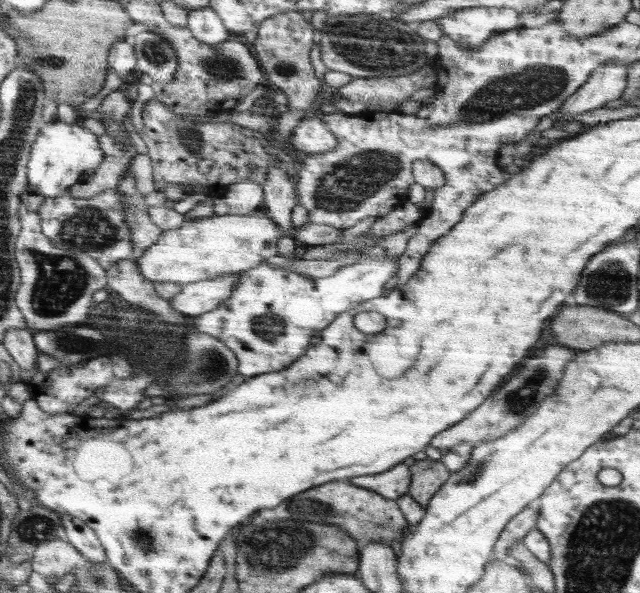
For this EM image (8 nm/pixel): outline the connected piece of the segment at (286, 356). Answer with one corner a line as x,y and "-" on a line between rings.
364,258
360,261
338,268
334,274
324,278
305,277
289,270
271,266
264,262
260,265
240,273
239,284
233,291
232,297
224,300
218,308
214,308
206,314
191,318
191,326
204,334
209,334
220,339
232,352
238,363
237,372
244,376
256,376
266,372
278,372
286,366
290,366
297,358
300,358
306,348
310,346
310,338
324,330
330,322
354,307
367,300
372,300
384,294
384,285
394,278
399,269
399,264
394,258

